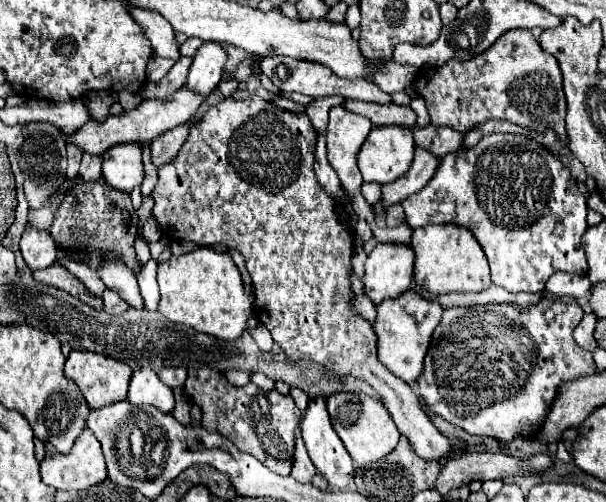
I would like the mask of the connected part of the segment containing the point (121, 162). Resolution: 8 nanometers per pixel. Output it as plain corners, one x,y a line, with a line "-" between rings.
136,143
114,145
102,153
102,177
114,189
130,193
134,187
140,187
144,181
144,163
142,151

